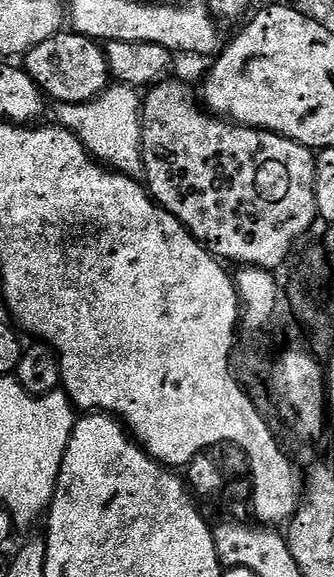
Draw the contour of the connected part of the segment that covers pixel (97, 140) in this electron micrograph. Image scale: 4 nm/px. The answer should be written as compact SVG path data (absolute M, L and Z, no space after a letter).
M112 84L94 100L89 102L62 102L55 108L57 109L55 121L68 129L88 149L89 154L97 162L118 174L143 175L142 98L137 87Z

